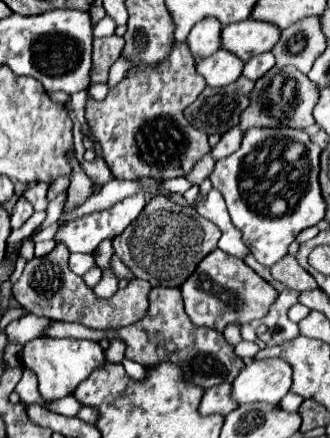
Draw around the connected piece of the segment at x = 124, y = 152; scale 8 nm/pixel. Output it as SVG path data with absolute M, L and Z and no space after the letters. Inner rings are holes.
M174 42L172 54L160 66L128 74L102 102L88 98L86 118L114 178L170 180L188 176L194 164L210 152L208 136L184 118L184 110L204 88L206 80L198 74L192 56L188 56L188 46L184 42ZM158 118L164 122L152 122Z

